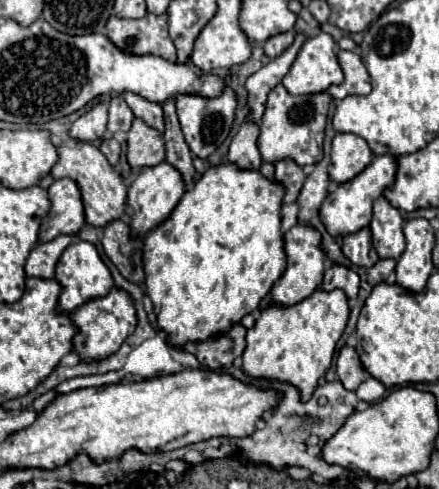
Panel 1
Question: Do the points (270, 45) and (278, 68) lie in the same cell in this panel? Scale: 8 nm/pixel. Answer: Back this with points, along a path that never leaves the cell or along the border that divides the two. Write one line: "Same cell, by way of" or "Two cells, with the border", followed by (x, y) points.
Two cells, with the border (271, 60), (277, 59), (286, 49), (292, 46), (296, 34)

